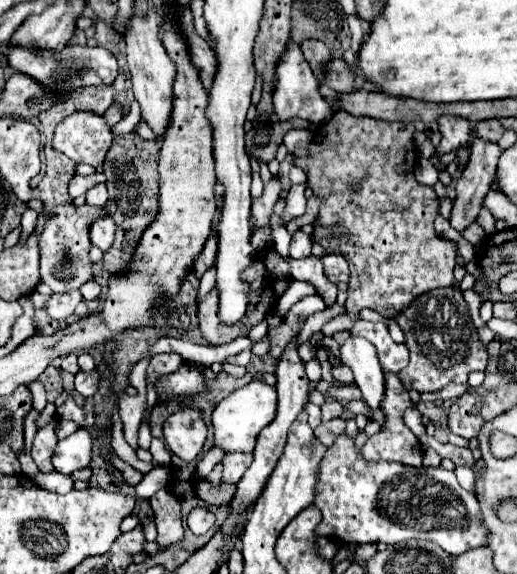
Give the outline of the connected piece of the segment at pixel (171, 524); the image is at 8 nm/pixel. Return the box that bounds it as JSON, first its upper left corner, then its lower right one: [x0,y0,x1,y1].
[151,489,183,549]

